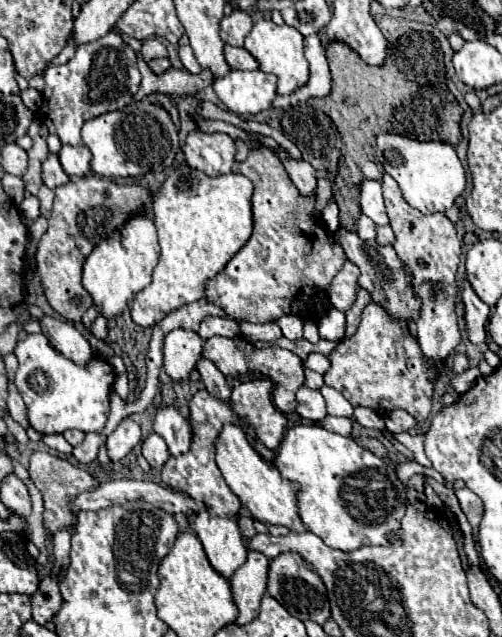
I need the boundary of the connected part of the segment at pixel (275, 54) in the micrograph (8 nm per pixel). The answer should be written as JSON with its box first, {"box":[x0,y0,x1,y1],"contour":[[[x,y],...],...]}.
{"box":[245,17,309,95],"contour":[[[263,17],[259,19],[251,33],[245,37],[245,49],[259,61],[259,69],[265,73],[275,73],[279,77],[277,93],[289,95],[299,85],[307,83],[309,77],[309,65],[303,55],[303,35],[289,25],[275,25],[271,19]]]}

